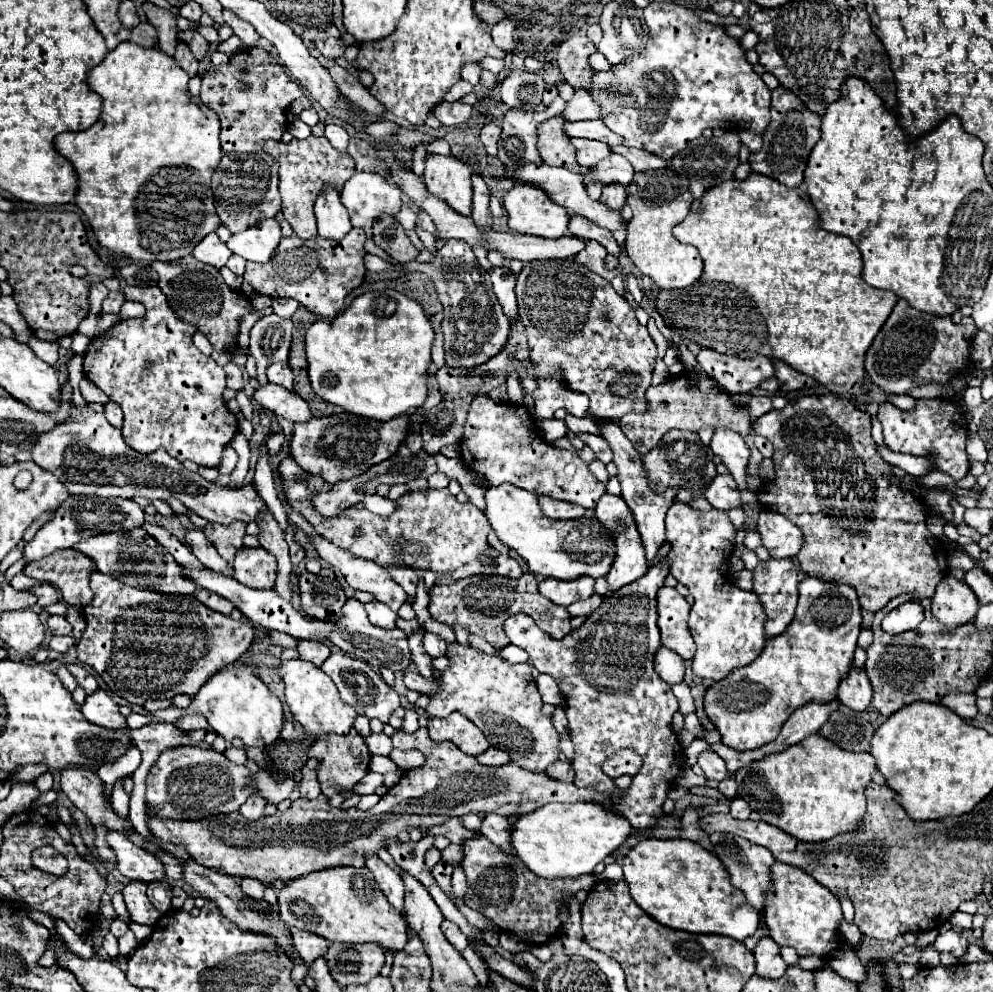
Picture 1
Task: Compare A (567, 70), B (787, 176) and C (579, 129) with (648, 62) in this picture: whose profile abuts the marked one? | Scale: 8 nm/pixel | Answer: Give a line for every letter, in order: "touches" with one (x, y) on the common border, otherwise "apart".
A: touches (590, 79)
B: touches (770, 113)
C: touches (612, 130)

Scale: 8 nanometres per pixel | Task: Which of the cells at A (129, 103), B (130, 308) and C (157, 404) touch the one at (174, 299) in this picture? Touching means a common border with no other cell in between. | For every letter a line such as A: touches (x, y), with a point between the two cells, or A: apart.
A: touches (171, 260)
B: apart
C: touches (174, 310)

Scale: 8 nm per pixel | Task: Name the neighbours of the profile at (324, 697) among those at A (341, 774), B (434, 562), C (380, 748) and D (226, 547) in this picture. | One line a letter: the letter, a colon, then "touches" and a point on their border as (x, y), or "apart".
A: touches (340, 734)
B: apart
C: apart
D: apart

